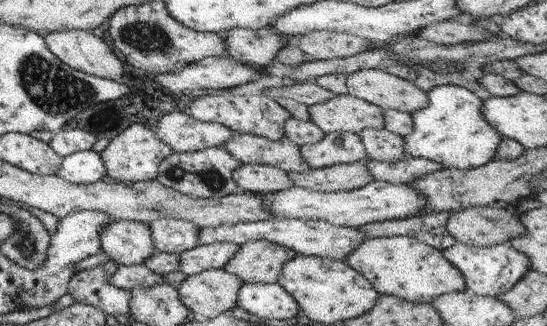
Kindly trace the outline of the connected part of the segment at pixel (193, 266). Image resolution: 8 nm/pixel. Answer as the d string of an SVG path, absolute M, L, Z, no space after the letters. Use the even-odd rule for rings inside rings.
M236 242L200 244L180 254L179 271L191 276L209 269L223 268L240 248Z

